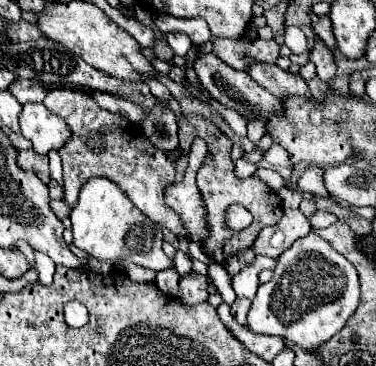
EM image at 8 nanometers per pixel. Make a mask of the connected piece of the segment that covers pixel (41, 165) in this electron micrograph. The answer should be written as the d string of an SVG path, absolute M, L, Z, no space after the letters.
M19 150L17 152L17 166L33 172L43 184L49 184L49 180L51 180L49 158L41 156L41 154L35 154L33 150Z

